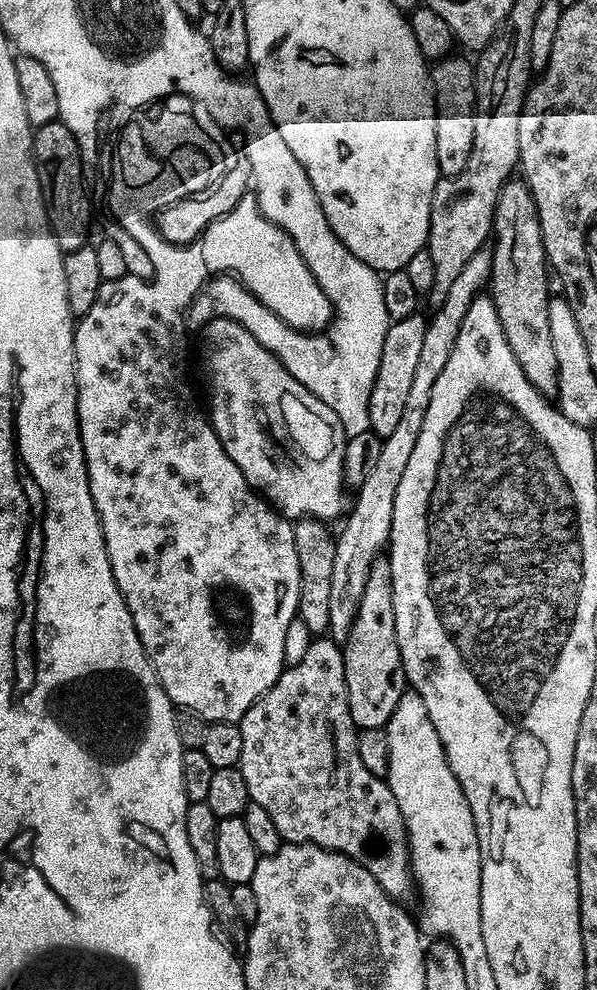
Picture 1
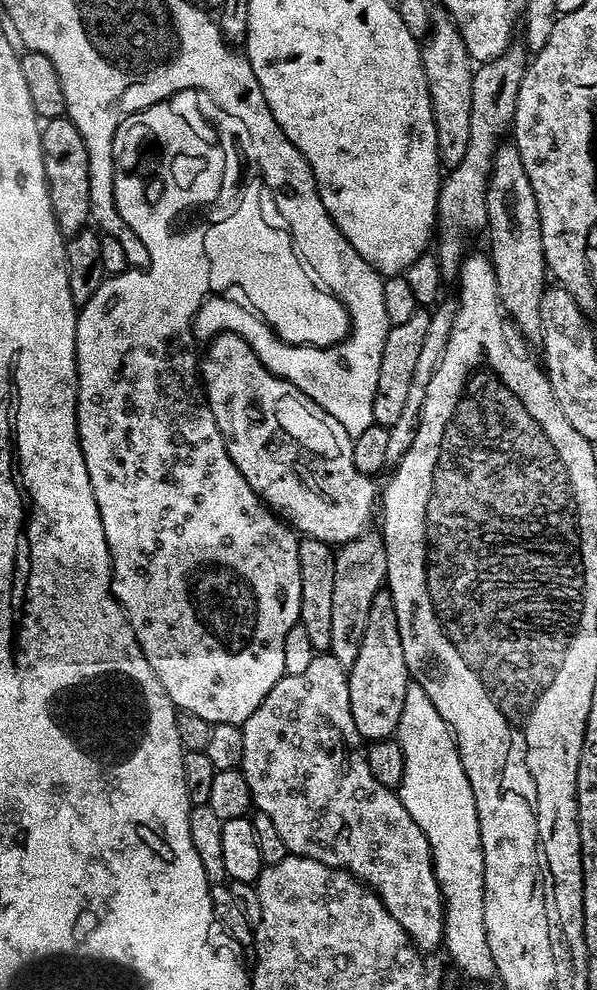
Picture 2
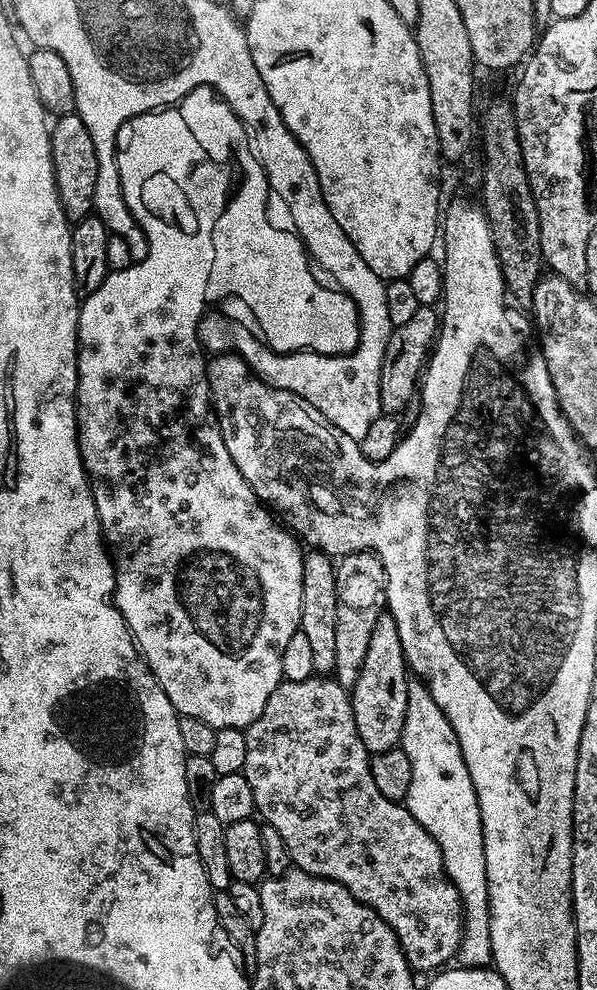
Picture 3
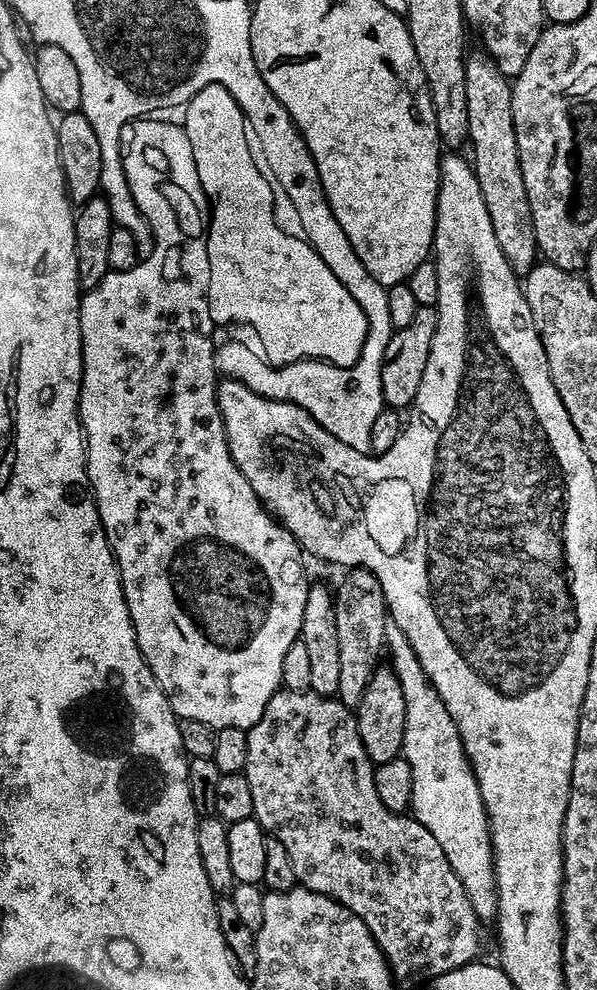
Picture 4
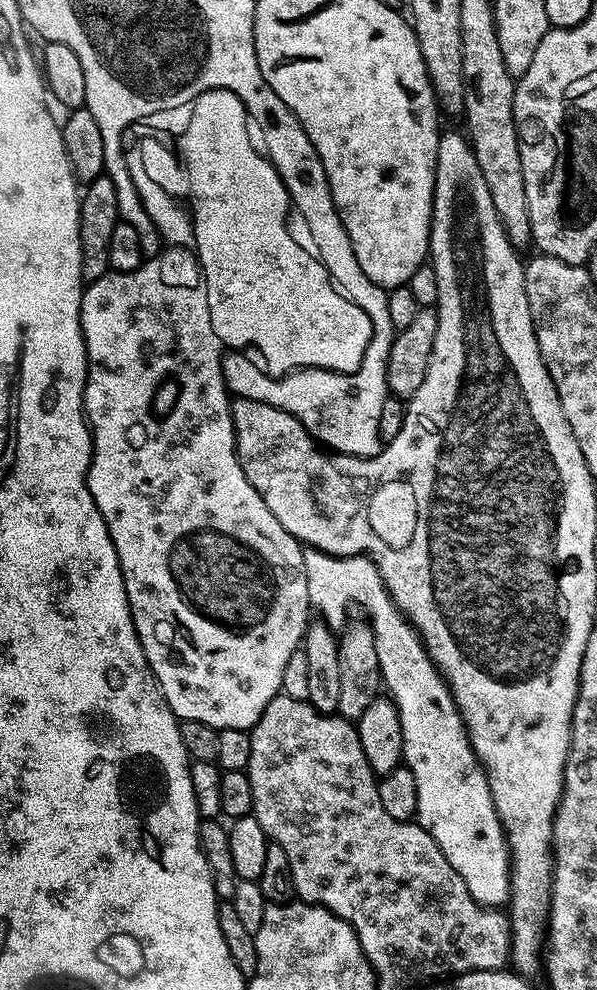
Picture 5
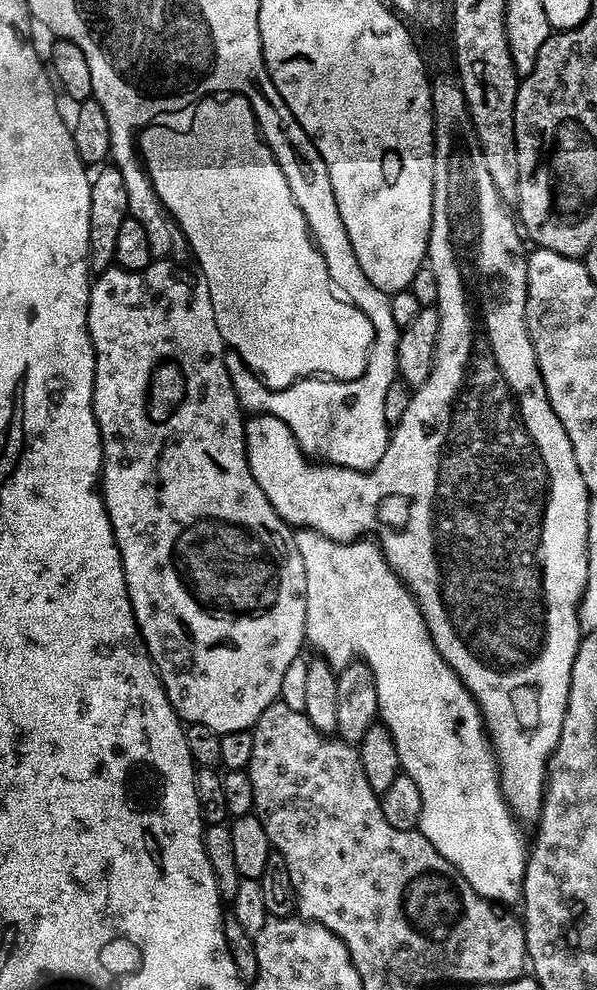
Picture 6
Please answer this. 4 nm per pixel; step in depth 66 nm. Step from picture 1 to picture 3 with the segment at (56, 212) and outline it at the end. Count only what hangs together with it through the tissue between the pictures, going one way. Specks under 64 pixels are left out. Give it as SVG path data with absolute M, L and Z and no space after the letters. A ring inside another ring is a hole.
M75 112L55 117L51 121L50 158L54 166L54 182L60 205L69 221L85 220L93 215L96 202L96 183L98 182L98 154L94 154L94 142L90 138L90 130L86 130L86 122Z

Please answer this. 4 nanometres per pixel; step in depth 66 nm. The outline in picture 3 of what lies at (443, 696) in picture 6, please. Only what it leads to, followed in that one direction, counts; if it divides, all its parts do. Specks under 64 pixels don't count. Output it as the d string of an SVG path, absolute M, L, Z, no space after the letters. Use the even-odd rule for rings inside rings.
M419 682L408 685L406 698L406 722L400 735L400 744L406 750L406 758L410 758L412 773L410 774L410 790L406 797L408 812L438 842L438 850L444 863L444 875L456 887L460 895L462 909L462 931L458 960L465 968L486 968L492 964L492 947L490 946L490 898L486 886L486 854L482 838L482 818L478 810L478 798L474 794L474 782L470 782L470 770L466 770L466 762L462 756L460 743L446 714L434 702L428 687Z

